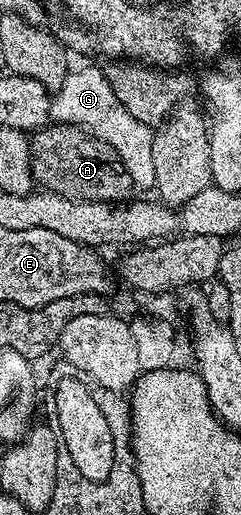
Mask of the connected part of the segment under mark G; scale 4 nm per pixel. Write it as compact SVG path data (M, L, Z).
M82 67L79 71L71 70L66 76L64 85L53 92L50 100L50 117L56 123L73 123L85 129L89 134L104 140L120 157L126 171L132 177L135 188L154 187L154 166L152 165L152 141L154 131L145 127L124 105L117 100L112 85L105 79L97 67Z

